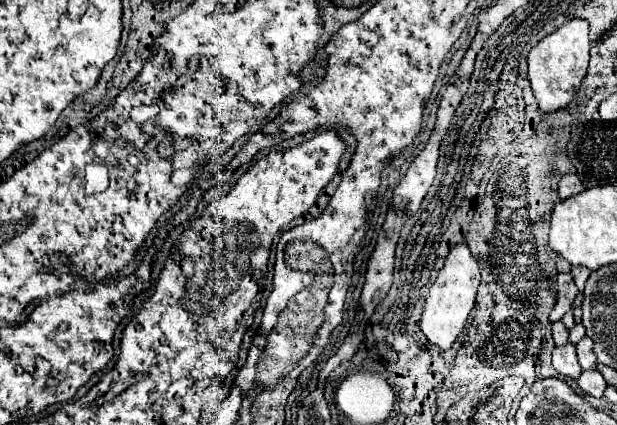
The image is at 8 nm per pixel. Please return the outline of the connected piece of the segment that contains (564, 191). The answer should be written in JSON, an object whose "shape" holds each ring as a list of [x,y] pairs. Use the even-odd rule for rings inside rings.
{"shape":[[[566,174],[560,182],[558,182],[558,194],[560,198],[568,198],[568,196],[574,196],[578,192],[582,192],[584,186],[580,182],[580,178],[576,174]]]}

